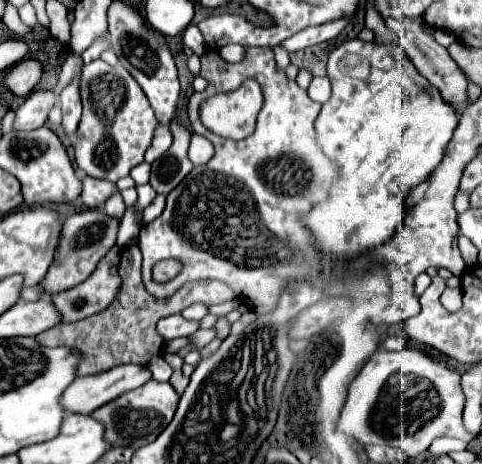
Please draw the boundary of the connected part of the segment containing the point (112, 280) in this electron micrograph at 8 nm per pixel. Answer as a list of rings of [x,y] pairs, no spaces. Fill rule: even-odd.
[[[113,246],[113,250],[109,250],[99,260],[97,268],[85,282],[81,282],[79,286],[75,286],[71,290],[55,294],[51,300],[57,306],[57,310],[61,312],[63,322],[77,322],[77,320],[83,320],[87,316],[93,316],[93,314],[99,314],[101,310],[105,310],[117,298],[119,288],[121,288],[121,276],[117,272],[117,268],[119,268],[119,246]]]

